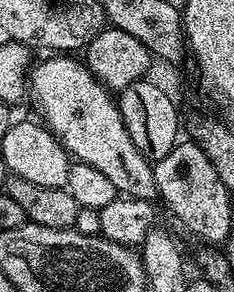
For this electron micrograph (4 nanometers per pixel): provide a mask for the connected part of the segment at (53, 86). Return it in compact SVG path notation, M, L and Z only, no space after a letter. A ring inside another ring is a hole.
M52 54L47 58L49 60L29 71L26 81L27 95L30 100L32 96L35 115L44 127L56 136L73 161L94 166L94 170L109 178L121 195L157 201L155 169L134 146L126 122L122 122L117 97L104 87L83 59L76 60L80 58L72 54Z

